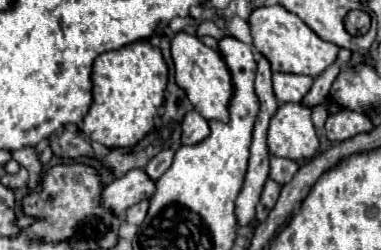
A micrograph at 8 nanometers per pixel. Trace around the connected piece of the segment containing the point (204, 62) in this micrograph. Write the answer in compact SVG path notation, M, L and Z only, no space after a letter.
M178 33L172 39L172 59L174 59L174 69L176 69L176 81L178 85L186 91L190 103L196 107L196 111L206 119L218 119L222 123L228 123L230 119L230 101L234 95L234 83L232 83L232 73L224 59L206 47L198 37L188 35L188 33Z

